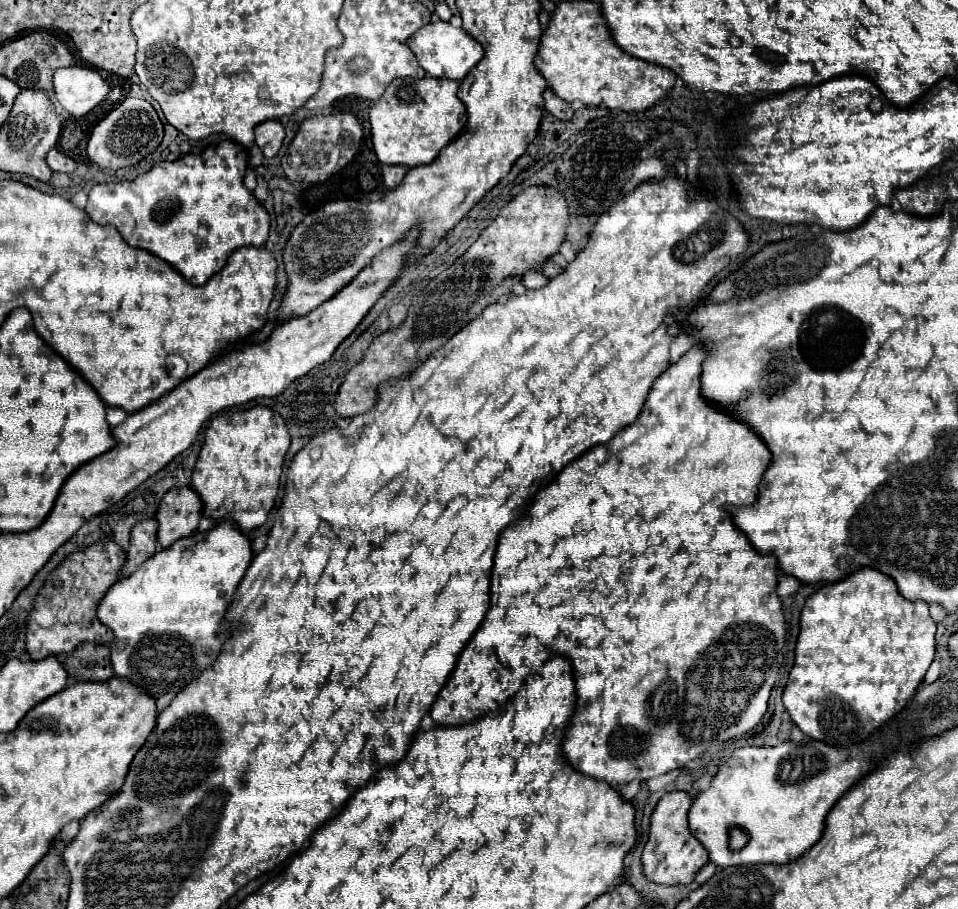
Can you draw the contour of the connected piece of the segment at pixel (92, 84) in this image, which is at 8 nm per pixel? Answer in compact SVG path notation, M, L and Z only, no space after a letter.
M87 66L59 68L53 82L57 100L71 116L85 116L109 94L109 84Z

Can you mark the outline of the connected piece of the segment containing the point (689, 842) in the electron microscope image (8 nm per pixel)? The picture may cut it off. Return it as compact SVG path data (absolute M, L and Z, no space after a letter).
M669 792L665 794L653 814L651 814L651 830L649 840L641 854L641 868L647 880L663 886L687 886L695 880L695 874L709 862L707 850L691 836L687 828L687 812L691 806L691 798L685 792Z

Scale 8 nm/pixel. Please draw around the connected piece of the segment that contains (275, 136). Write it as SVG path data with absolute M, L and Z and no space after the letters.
M267 120L255 128L255 142L263 150L265 158L277 156L279 148L283 146L285 130L277 120Z

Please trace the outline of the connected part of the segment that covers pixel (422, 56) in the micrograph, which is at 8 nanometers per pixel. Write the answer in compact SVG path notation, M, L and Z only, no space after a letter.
M443 20L423 26L413 38L407 40L407 44L413 50L413 54L417 56L417 62L425 68L425 72L429 76L447 78L447 80L455 80L455 82L461 82L485 54L481 44L475 38L471 38L471 34L467 34L463 28L455 28Z

